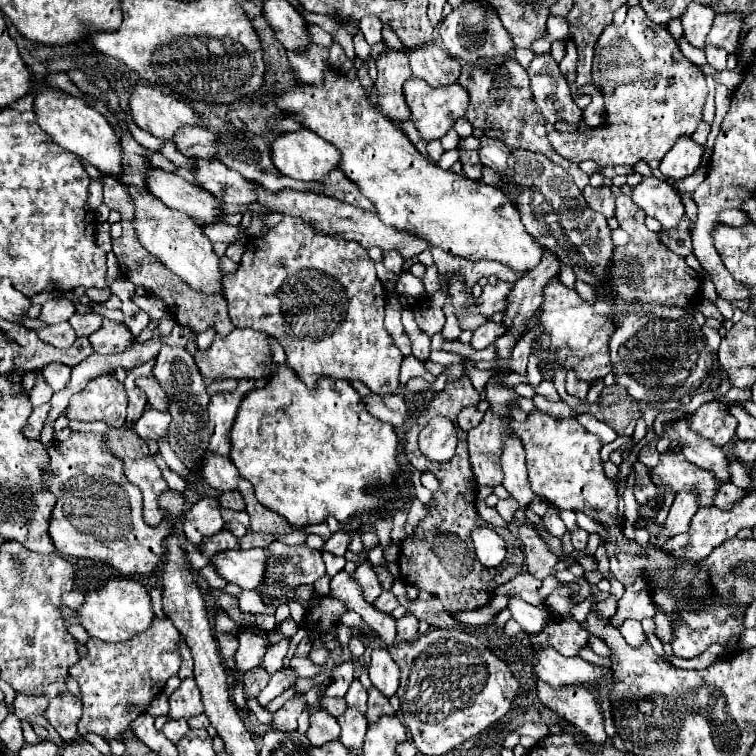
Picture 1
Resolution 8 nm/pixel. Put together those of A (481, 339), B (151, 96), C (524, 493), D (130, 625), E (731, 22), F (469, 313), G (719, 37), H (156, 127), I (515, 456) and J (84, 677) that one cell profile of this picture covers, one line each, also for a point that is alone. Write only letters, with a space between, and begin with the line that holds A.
A
B H
C I
D
E G
F
J

